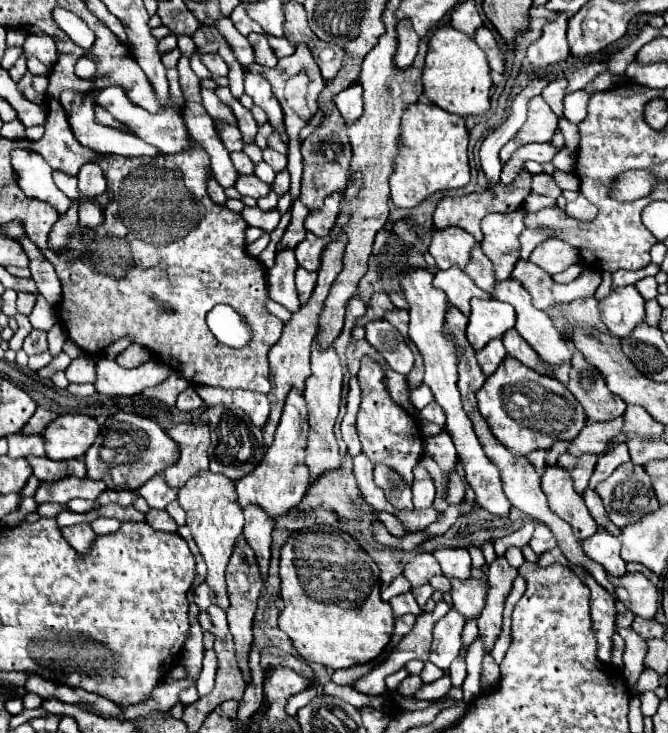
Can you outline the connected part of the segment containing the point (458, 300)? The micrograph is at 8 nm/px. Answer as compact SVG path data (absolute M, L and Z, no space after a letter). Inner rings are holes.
M448 268L448 270L440 270L434 278L436 288L442 288L448 296L448 300L464 314L470 316L470 300L482 298L482 300L490 300L492 296L484 290L480 290L460 268Z

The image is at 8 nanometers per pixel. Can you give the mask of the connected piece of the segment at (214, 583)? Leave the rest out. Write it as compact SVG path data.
M210 470L198 472L198 476L188 480L186 486L178 490L178 502L186 512L186 526L190 528L190 534L198 544L200 554L208 566L206 584L214 592L214 604L220 606L224 612L228 612L230 602L228 602L224 574L226 574L228 560L234 552L236 540L242 534L242 526L244 526L244 514L236 504L236 486L230 478L222 474L212 474Z

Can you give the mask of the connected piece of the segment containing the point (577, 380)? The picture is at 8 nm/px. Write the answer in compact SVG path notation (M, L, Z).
M574 350L572 354L568 390L580 400L588 418L594 422L618 418L626 410L624 400L608 390L604 376L600 376L600 370L592 366L580 350Z

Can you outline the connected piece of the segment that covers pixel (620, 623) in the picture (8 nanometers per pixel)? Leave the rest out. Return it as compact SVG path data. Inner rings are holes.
M616 600L616 610L618 610L616 628L630 628L632 626L632 620L634 620L634 614L620 600Z

